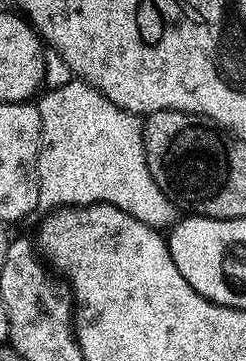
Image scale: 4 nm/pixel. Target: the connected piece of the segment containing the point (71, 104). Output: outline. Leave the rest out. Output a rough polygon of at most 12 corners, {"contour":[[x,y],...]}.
{"contour":[[87,82],[47,89],[39,207],[102,203],[155,228],[143,119]]}

